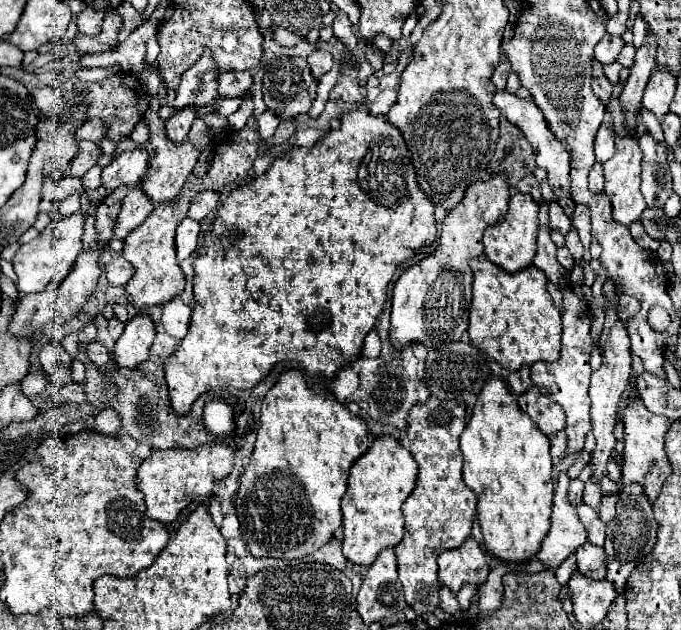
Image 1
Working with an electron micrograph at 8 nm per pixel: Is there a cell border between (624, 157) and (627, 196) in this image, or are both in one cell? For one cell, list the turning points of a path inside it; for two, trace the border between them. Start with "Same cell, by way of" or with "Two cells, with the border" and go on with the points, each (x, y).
Same cell, by way of (619, 178)

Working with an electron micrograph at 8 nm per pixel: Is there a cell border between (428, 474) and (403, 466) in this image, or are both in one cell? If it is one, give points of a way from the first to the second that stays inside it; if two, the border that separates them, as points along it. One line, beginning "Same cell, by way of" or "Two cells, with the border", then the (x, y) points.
Two cells, with the border (394, 547), (397, 547), (404, 538), (405, 529), (402, 505), (415, 489), (418, 476), (418, 464), (415, 462), (411, 452), (409, 452), (409, 449)

